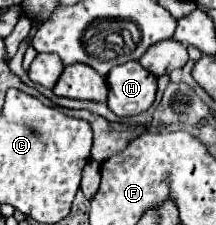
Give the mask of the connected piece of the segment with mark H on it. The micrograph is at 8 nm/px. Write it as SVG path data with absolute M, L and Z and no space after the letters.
M128 61L110 69L108 77L108 107L118 117L138 115L150 109L156 97L156 77L138 61Z

